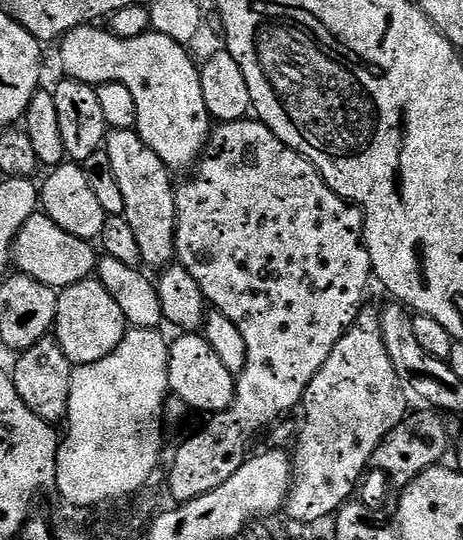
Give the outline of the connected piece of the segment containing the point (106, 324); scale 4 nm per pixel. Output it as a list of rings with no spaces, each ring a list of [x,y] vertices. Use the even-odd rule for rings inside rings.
[[[87,279],[58,293],[52,333],[60,343],[64,355],[70,360],[71,366],[96,363],[112,355],[112,351],[120,347],[127,330],[128,322],[124,311],[120,311],[120,303],[112,299],[112,295],[102,286],[101,281]]]

